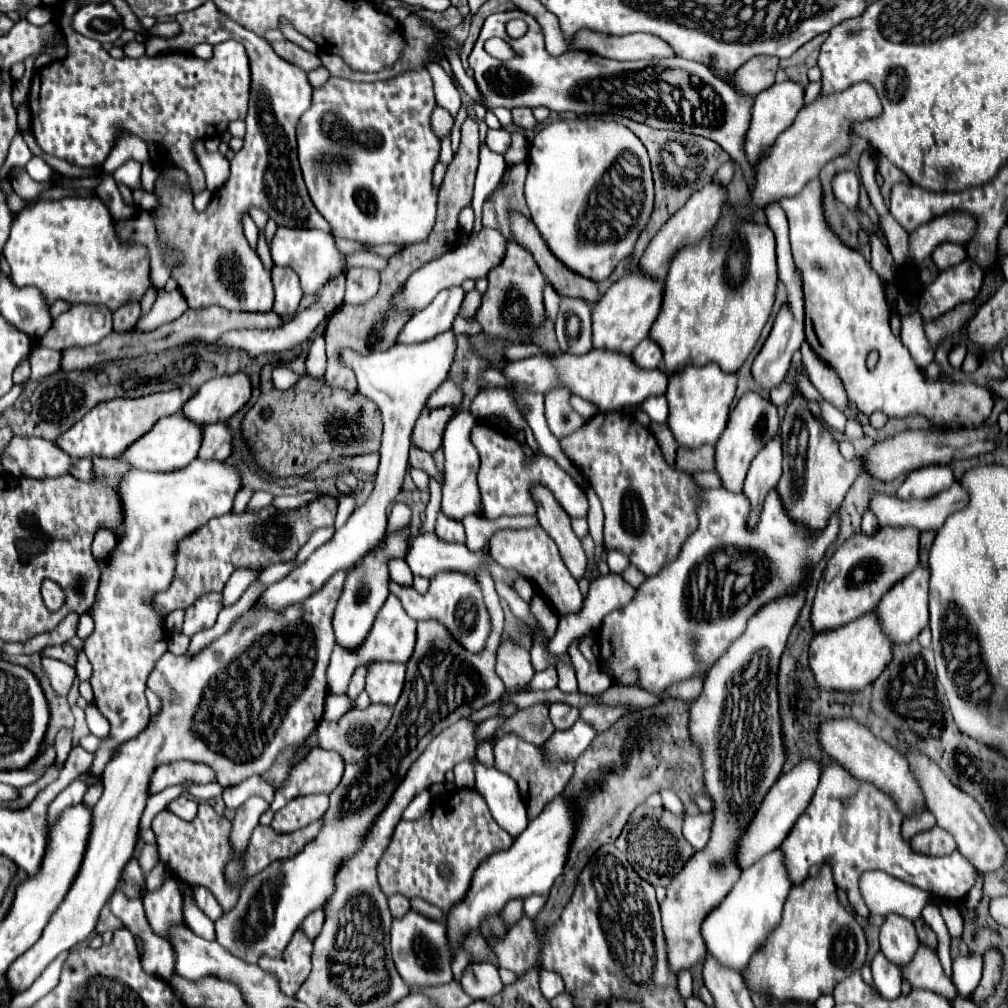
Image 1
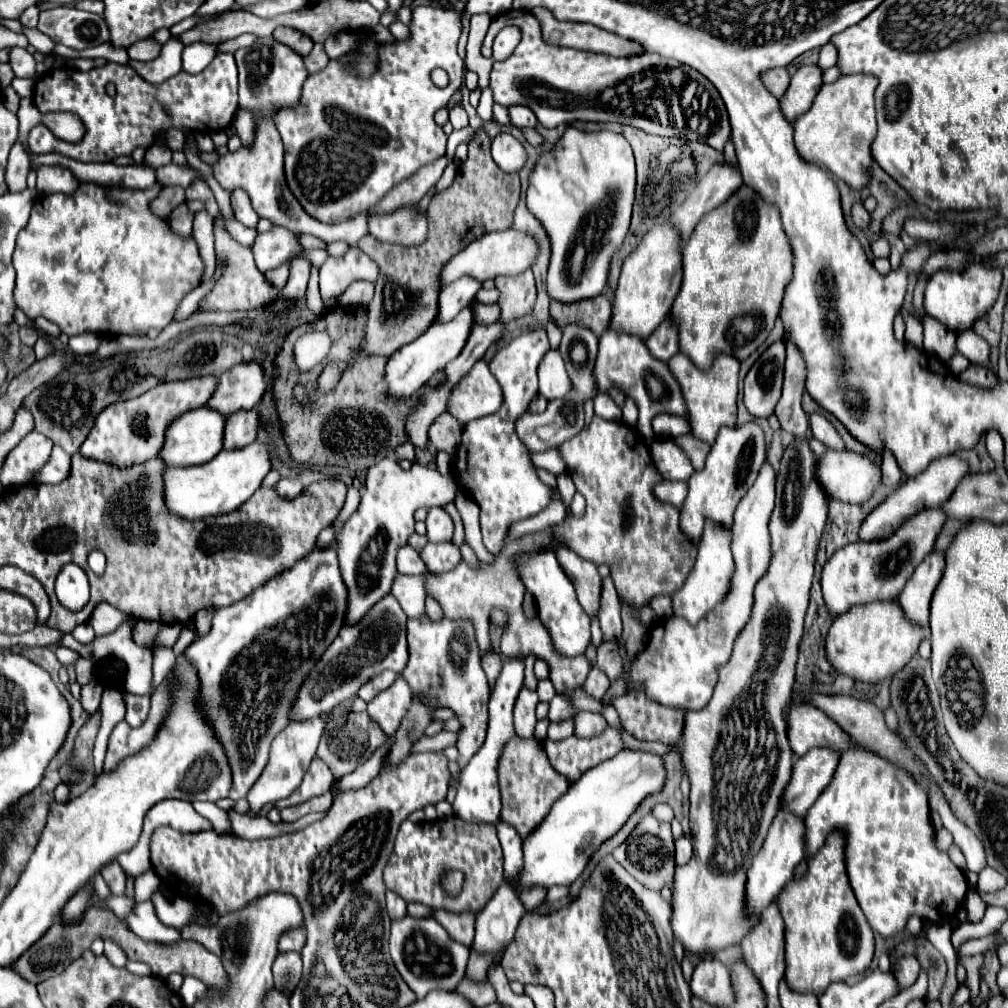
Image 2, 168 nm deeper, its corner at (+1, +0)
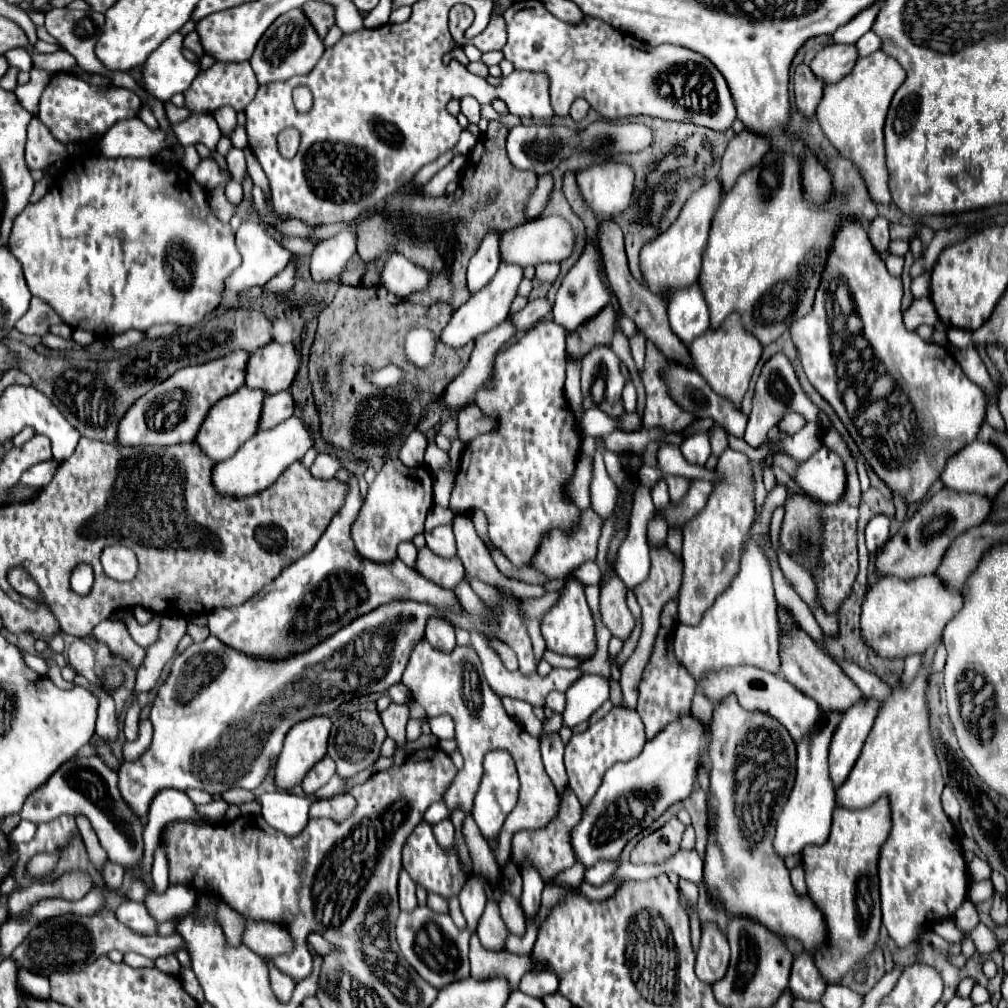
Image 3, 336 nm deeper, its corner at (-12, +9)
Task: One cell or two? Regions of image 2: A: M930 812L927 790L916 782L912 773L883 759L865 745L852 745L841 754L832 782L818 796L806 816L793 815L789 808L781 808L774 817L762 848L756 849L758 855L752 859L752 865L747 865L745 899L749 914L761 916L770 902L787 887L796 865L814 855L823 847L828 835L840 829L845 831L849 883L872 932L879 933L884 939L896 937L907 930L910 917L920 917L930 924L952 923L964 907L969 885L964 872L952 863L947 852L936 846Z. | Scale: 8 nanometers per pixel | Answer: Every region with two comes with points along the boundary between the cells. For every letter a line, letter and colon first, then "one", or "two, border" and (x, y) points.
A: two, border (803, 817), (806, 835), (806, 857)

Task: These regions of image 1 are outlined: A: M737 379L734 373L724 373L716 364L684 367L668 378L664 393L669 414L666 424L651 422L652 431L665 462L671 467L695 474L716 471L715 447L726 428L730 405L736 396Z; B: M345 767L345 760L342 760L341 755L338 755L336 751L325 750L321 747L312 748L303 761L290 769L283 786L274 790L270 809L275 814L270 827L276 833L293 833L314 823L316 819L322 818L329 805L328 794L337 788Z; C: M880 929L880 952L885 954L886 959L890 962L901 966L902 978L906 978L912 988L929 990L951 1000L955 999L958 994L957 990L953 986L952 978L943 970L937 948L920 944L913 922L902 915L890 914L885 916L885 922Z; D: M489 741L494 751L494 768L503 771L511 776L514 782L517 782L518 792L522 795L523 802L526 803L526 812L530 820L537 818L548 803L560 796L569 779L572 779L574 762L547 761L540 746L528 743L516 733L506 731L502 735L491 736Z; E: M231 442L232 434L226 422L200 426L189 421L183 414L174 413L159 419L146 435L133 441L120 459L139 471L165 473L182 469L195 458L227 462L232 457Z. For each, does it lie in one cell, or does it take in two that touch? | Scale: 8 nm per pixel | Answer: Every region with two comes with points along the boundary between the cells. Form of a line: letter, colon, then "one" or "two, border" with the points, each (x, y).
A: two, border (666, 424), (672, 432), (673, 438), (681, 446), (692, 448), (705, 443), (713, 445)
B: two, border (327, 794), (310, 793), (296, 796), (275, 812)
C: two, border (920, 944), (912, 958), (901, 967)
D: one
E: two, border (202, 426), (200, 442), (197, 457)

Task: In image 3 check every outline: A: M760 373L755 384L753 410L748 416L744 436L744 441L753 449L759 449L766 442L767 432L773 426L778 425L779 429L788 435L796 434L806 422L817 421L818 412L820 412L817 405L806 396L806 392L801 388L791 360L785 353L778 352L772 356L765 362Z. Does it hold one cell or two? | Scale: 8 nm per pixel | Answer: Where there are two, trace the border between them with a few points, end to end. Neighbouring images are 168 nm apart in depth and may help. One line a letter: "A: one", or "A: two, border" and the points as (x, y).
A: two, border (807, 421), (798, 411), (789, 411), (778, 424)

